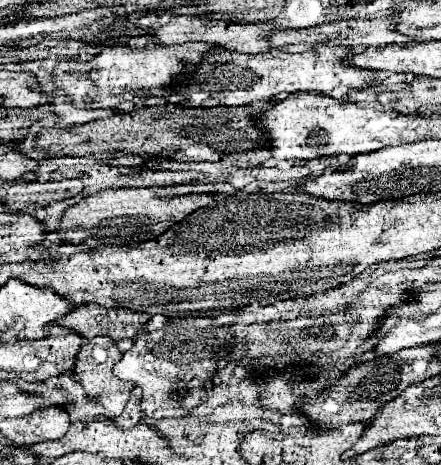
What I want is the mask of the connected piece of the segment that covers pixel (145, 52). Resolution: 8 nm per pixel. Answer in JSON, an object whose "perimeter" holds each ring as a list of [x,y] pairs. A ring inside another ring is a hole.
{"perimeter":[[[182,43],[166,47],[106,47],[102,53],[94,55],[92,61],[58,61],[52,73],[52,83],[58,91],[64,91],[74,107],[80,109],[106,109],[116,107],[122,101],[132,101],[136,105],[144,103],[148,97],[168,95],[170,83],[176,75],[194,69],[200,57],[214,45],[208,43]]]}

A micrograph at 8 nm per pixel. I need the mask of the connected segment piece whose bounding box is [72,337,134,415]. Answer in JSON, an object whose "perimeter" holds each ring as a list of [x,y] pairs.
{"perimeter":[[[94,337],[90,339],[82,349],[80,355],[76,355],[76,367],[72,369],[74,381],[78,385],[82,385],[82,389],[86,391],[88,399],[96,405],[102,405],[108,413],[112,415],[120,415],[130,399],[130,393],[134,389],[134,385],[130,383],[122,383],[114,373],[112,367],[114,363],[118,363],[122,357],[122,351],[114,345],[114,341],[110,337]]]}

